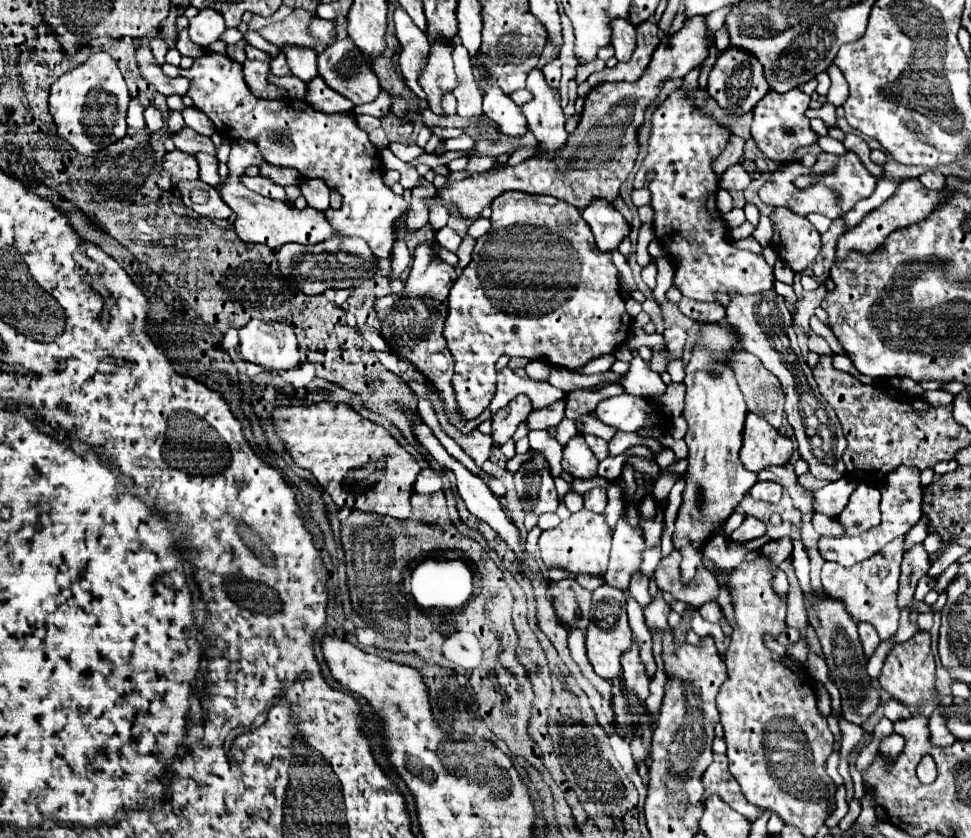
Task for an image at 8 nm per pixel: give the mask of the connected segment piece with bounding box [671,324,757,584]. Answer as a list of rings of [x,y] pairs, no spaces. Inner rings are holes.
[[[707,324],[703,326],[699,346],[693,350],[693,356],[687,364],[685,376],[685,410],[689,430],[685,436],[689,456],[687,456],[687,472],[685,472],[685,490],[683,502],[677,512],[675,532],[671,536],[675,548],[681,550],[681,580],[689,584],[701,564],[701,548],[715,530],[721,530],[725,520],[739,506],[743,496],[757,482],[757,474],[745,470],[739,460],[739,450],[743,444],[743,422],[747,416],[747,406],[743,394],[737,386],[735,372],[725,360],[715,360],[715,352],[729,352],[737,346],[735,332],[729,326]],[[709,370],[717,370],[719,376],[709,376]],[[691,528],[701,528],[701,532],[687,532]],[[713,528],[713,530],[707,530]]]

